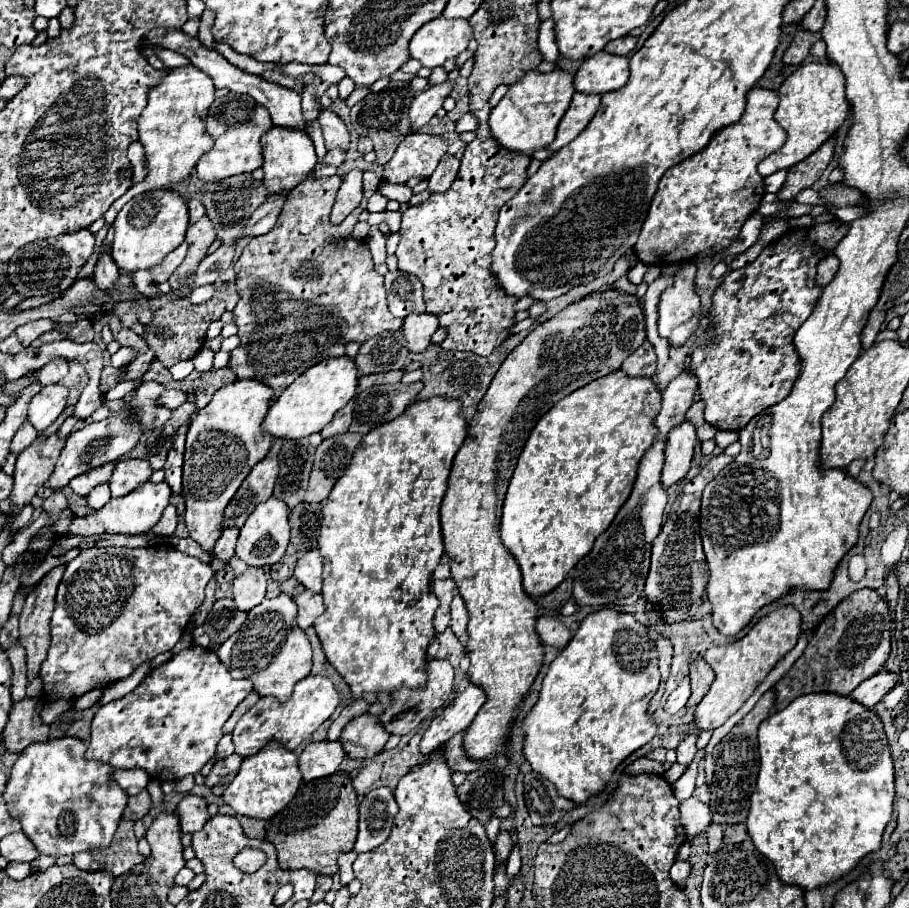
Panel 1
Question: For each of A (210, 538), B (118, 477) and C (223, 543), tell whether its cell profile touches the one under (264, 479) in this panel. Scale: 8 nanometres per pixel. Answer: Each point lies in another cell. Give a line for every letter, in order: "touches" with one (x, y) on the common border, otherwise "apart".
A: touches (242, 482)
B: apart
C: touches (230, 528)

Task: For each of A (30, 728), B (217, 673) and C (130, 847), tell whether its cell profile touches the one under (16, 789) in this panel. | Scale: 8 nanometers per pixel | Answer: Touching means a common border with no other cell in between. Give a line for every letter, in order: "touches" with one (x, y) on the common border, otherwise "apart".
A: touches (33, 743)
B: touches (95, 760)
C: touches (105, 847)

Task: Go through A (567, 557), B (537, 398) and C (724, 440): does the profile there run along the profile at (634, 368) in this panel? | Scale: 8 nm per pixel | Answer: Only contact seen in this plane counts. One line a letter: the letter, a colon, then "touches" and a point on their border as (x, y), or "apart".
A: touches (634, 376)
B: touches (632, 352)
C: apart

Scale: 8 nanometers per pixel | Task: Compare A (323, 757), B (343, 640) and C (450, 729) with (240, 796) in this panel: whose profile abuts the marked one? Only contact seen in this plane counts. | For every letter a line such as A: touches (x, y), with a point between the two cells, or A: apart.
A: touches (299, 769)
B: apart
C: apart

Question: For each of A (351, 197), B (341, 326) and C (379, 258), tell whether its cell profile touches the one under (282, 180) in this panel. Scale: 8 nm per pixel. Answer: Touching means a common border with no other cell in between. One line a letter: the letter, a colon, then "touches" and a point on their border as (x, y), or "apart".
A: apart
B: touches (297, 185)
C: apart

